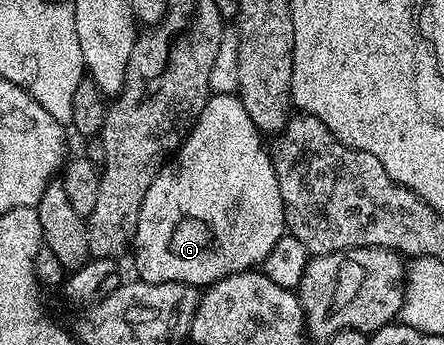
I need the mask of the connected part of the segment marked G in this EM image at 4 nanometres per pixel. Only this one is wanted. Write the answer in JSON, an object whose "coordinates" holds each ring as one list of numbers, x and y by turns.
{"coordinates":[[227,91,214,93,208,98,204,111,200,111,196,123,190,129,190,134,182,142,177,153,173,154,170,160,162,166,162,170,158,172,156,179,152,179,152,187,148,187,148,195,144,195,144,203,140,207,140,219,132,246,134,265,138,268,137,280,146,281,149,285,205,287,215,285,217,281,228,275,245,273,261,266,262,262,266,260,268,251,272,251,272,247,276,247,278,240,287,232,284,203,280,199,280,183,274,170,272,153,268,145,265,145,262,141,265,141,263,134,259,133,257,127,252,123,252,119,248,119,248,111,244,111,244,103,241,97]]}

